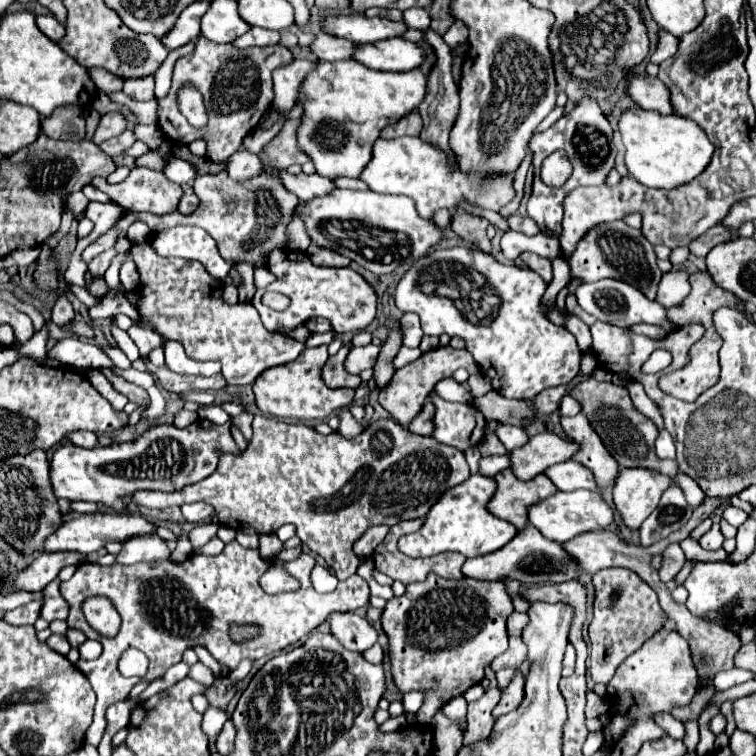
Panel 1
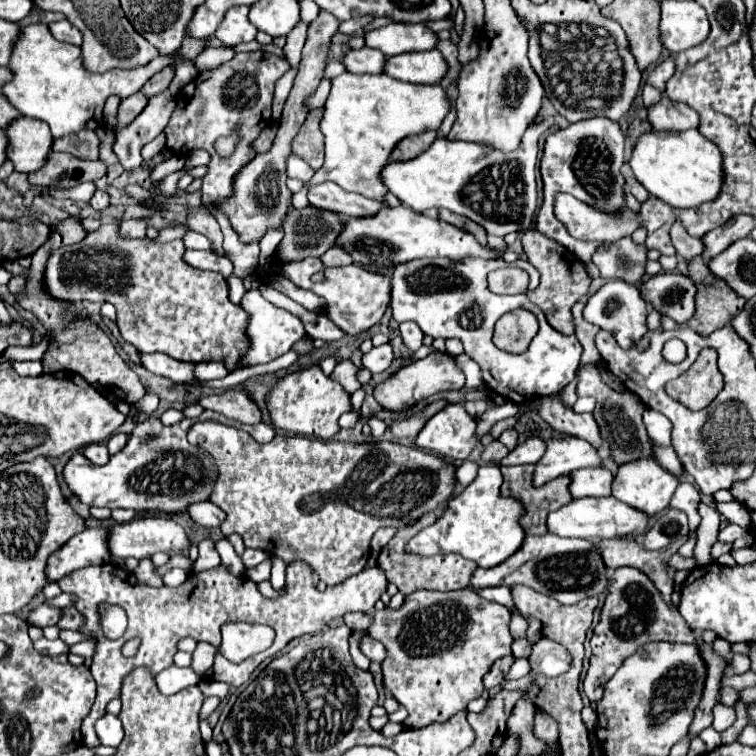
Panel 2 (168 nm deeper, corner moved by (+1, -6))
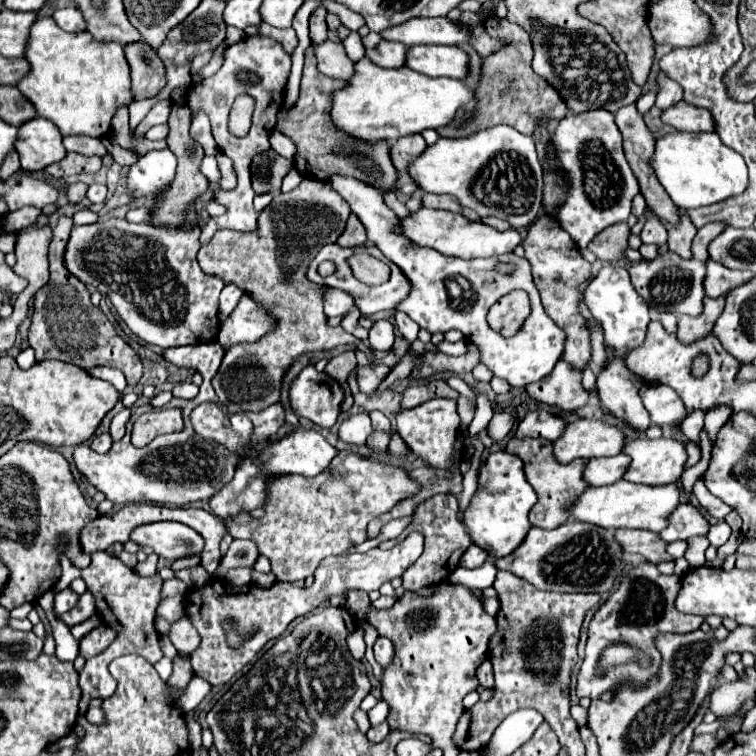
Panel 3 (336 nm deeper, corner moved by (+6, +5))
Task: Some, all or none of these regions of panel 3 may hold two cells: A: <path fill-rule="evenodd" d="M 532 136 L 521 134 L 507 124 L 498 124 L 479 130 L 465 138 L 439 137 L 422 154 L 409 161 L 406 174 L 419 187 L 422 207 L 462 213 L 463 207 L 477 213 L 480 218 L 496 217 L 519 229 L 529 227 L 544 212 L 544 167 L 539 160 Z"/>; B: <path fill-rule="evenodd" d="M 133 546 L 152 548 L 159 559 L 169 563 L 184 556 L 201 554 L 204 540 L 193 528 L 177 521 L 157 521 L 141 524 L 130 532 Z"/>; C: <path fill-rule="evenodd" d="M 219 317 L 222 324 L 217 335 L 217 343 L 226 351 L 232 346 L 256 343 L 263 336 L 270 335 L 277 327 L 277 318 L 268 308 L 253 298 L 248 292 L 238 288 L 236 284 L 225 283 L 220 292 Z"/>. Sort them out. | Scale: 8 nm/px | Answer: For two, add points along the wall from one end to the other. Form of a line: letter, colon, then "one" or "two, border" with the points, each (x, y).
A: two, border (420, 194), (422, 192), (450, 194), (462, 207)
B: one
C: two, border (244, 292), (234, 307), (224, 321)

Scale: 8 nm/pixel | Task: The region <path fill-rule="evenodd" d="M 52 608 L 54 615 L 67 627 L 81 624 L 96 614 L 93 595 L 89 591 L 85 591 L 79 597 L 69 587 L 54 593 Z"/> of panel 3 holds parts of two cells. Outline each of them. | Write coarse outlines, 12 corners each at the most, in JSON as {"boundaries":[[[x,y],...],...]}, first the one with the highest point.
{"boundaries":[[[69,587],[56,591],[52,605],[54,615],[68,612],[79,596]],[[85,591],[77,604],[58,620],[67,627],[96,614],[93,595]]]}

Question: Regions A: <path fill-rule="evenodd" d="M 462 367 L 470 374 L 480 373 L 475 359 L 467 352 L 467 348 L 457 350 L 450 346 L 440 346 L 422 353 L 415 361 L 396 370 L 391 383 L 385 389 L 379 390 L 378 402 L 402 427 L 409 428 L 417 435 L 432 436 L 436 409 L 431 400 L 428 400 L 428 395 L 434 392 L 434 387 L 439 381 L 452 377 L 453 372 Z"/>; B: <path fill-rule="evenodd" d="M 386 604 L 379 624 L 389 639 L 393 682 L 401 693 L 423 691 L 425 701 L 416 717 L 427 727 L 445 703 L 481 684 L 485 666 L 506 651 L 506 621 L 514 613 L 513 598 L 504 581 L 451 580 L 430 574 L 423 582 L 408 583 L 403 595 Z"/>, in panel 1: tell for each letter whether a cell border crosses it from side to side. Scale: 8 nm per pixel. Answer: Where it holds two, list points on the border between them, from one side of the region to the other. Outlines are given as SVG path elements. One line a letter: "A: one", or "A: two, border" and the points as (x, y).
A: two, border (427, 399), (420, 411), (407, 425), (408, 427)
B: one

